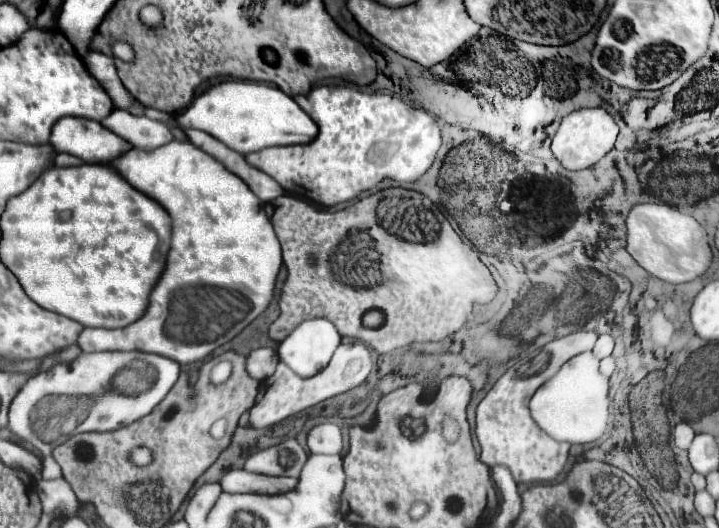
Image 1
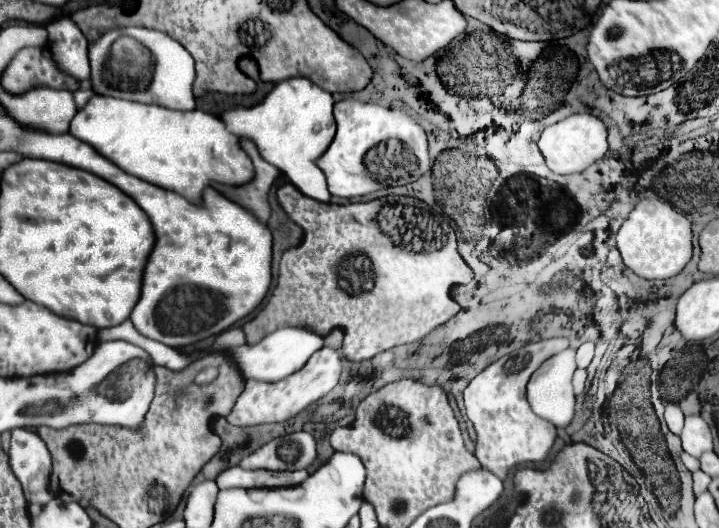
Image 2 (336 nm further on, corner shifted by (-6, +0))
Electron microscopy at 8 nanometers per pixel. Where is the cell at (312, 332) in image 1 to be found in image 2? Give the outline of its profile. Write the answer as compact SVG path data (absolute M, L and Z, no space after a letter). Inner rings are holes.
M284 327L278 329L270 335L266 335L260 343L254 345L238 345L238 347L228 347L222 351L228 351L228 355L232 355L232 359L236 359L236 363L240 363L240 373L244 379L260 379L260 381L280 381L288 375L292 375L294 371L298 371L300 367L304 367L304 363L310 359L312 351L322 349L322 337L302 329L302 327Z

